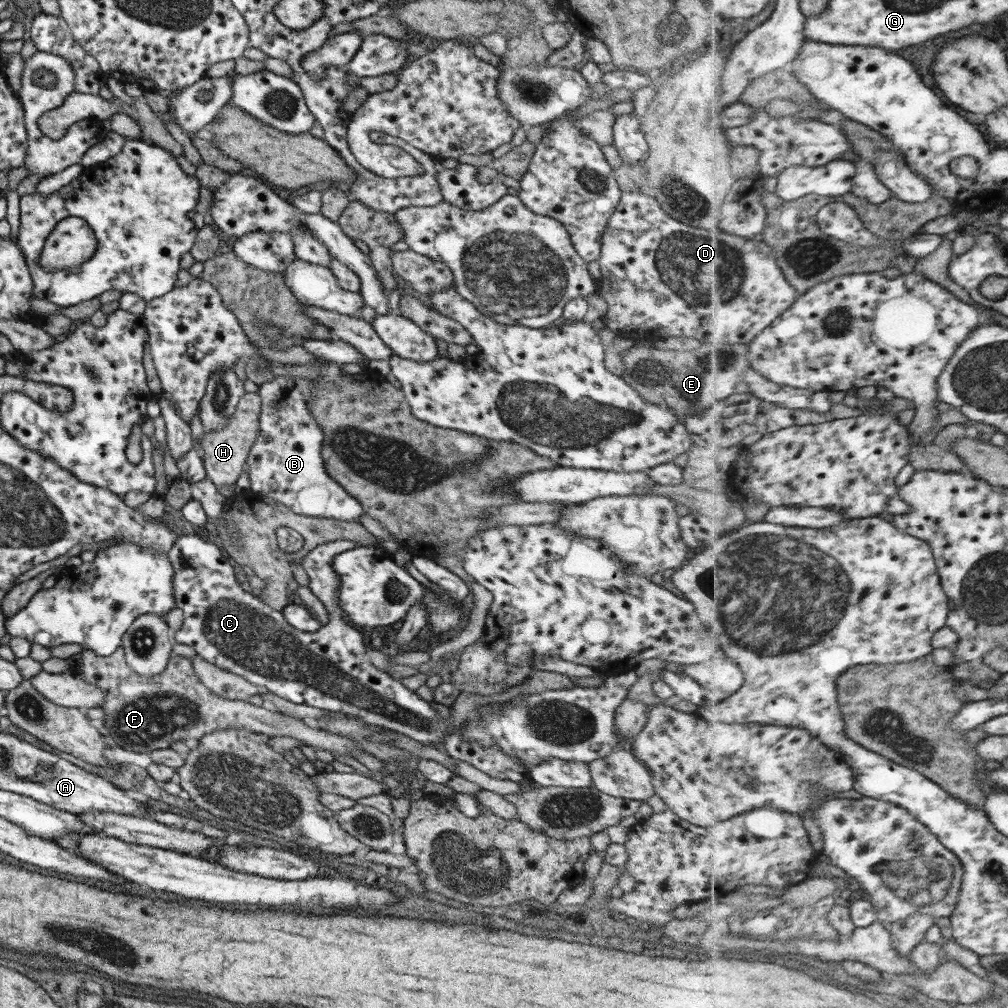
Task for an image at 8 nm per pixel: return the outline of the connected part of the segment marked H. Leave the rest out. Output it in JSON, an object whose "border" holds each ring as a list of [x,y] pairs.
{"border":[[[246,393],[239,400],[235,413],[230,417],[229,423],[215,432],[205,432],[202,439],[202,455],[207,478],[217,486],[232,486],[243,471],[245,462],[259,435],[259,416],[261,413],[261,396],[258,393]]]}

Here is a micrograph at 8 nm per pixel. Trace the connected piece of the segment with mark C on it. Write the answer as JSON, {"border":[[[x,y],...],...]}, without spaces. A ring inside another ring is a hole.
{"border":[[[198,535],[181,536],[174,543],[174,547],[168,553],[168,559],[174,569],[174,601],[176,608],[180,608],[184,615],[182,626],[173,633],[176,643],[188,644],[198,653],[200,658],[210,662],[218,668],[242,676],[250,684],[254,684],[265,692],[273,692],[286,700],[296,704],[306,704],[322,710],[340,711],[351,717],[361,718],[364,722],[377,725],[384,729],[405,734],[420,743],[435,742],[444,743],[446,754],[489,774],[492,778],[500,780],[512,780],[522,782],[529,778],[530,769],[523,765],[523,760],[504,754],[497,744],[490,747],[482,747],[474,740],[465,740],[459,730],[449,730],[448,720],[440,721],[438,712],[430,705],[430,702],[418,697],[416,693],[402,685],[401,681],[394,679],[390,674],[376,669],[365,652],[365,646],[360,631],[356,631],[348,621],[344,621],[345,615],[338,605],[340,596],[339,576],[334,573],[331,562],[334,556],[340,552],[358,548],[360,544],[348,540],[328,542],[314,548],[303,557],[302,565],[308,574],[308,587],[312,588],[317,595],[322,596],[323,604],[330,620],[316,632],[302,632],[290,626],[281,611],[271,609],[262,604],[253,593],[245,592],[234,575],[232,562],[226,560],[220,548],[214,543],[202,540]]]}

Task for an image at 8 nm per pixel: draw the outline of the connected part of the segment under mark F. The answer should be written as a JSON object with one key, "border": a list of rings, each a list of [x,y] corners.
{"border":[[[120,645],[116,651],[114,651],[110,656],[102,657],[102,656],[96,656],[95,652],[92,651],[82,651],[82,660],[79,664],[79,666],[70,666],[70,670],[77,671],[77,674],[79,674],[86,682],[89,682],[90,684],[93,684],[94,686],[97,686],[98,688],[101,688],[103,692],[105,692],[104,702],[102,707],[102,710],[104,711],[104,726],[107,730],[107,740],[115,745],[120,746],[120,748],[124,748],[124,750],[127,750],[126,752],[130,753],[136,753],[136,754],[149,754],[149,752],[152,752],[153,750],[160,750],[162,748],[169,748],[169,746],[173,742],[178,742],[178,740],[188,740],[188,738],[194,738],[194,740],[200,740],[204,735],[210,734],[211,732],[214,732],[215,730],[222,729],[222,728],[245,728],[246,730],[249,730],[250,732],[258,732],[260,734],[267,735],[269,738],[280,738],[280,737],[290,737],[295,738],[296,740],[300,740],[305,747],[311,746],[313,748],[322,748],[322,750],[328,750],[328,752],[331,752],[332,754],[341,754],[341,756],[350,756],[352,758],[352,752],[350,752],[350,748],[354,748],[354,750],[363,750],[358,743],[355,743],[352,739],[349,739],[348,737],[343,737],[342,735],[336,735],[332,734],[330,732],[326,732],[324,730],[320,730],[316,727],[310,727],[307,725],[306,722],[295,719],[293,717],[290,717],[288,715],[284,715],[283,713],[279,713],[277,710],[272,709],[268,705],[264,706],[256,706],[252,705],[251,703],[248,703],[248,701],[244,700],[230,700],[224,696],[220,696],[219,694],[216,694],[215,692],[212,692],[194,673],[194,667],[192,667],[192,662],[188,658],[184,658],[182,656],[173,655],[172,658],[168,662],[168,666],[166,666],[166,670],[162,672],[162,674],[158,673],[154,676],[142,676],[139,675],[134,669],[130,668],[130,665],[126,663],[125,660],[125,652],[123,649],[123,646]]]}

